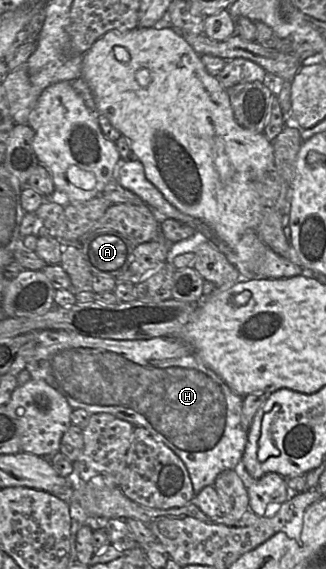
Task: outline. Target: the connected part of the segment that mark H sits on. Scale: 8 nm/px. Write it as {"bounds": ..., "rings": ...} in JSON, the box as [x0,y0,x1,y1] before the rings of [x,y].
{"bounds":[25,330,250,494],"rings":[[[42,330],[25,369],[31,379],[43,380],[62,394],[72,409],[84,409],[90,415],[108,413],[145,428],[184,462],[195,494],[205,486],[213,486],[220,472],[235,469],[241,462],[250,427],[242,414],[244,396],[233,392],[182,340],[174,337],[113,340],[65,330]]]}

